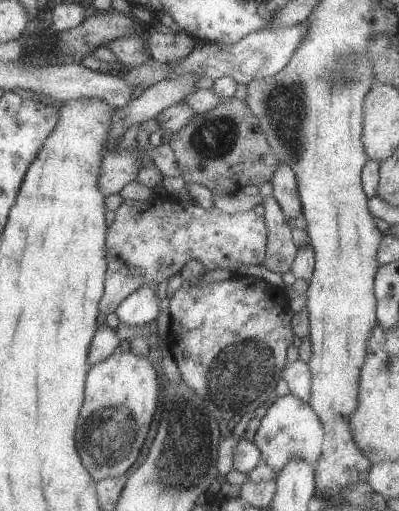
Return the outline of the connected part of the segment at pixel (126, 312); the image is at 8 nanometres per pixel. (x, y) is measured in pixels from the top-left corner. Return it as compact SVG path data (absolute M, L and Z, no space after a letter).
M142 285L119 307L117 315L126 326L142 325L144 323L150 326L150 321L155 321L156 317L160 315L160 297L156 293L156 285Z

